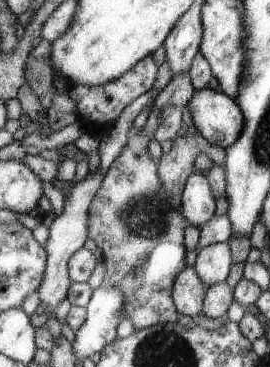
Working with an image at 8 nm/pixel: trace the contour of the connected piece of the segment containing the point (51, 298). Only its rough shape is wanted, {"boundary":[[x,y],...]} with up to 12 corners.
{"boundary":[[98,167],[64,195],[49,226],[38,292],[46,311],[65,300],[67,262],[88,237],[88,210],[104,176]]}

